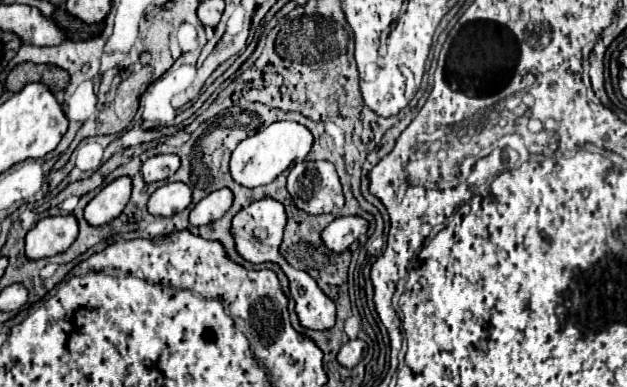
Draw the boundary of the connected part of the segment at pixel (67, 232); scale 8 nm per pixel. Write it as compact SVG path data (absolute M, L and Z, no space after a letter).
M74 215L44 217L26 235L26 257L44 259L64 253L78 237L78 221Z

